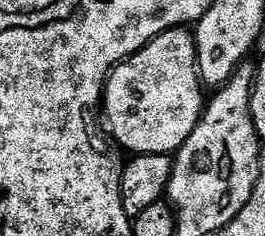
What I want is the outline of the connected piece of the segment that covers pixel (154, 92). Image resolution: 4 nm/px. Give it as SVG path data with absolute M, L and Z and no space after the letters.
M174 26L154 36L142 48L112 67L102 87L102 122L108 125L107 133L111 141L129 155L172 154L183 144L186 136L190 136L194 124L200 119L200 111L206 105L206 94L203 92L196 67L193 31L184 26Z

